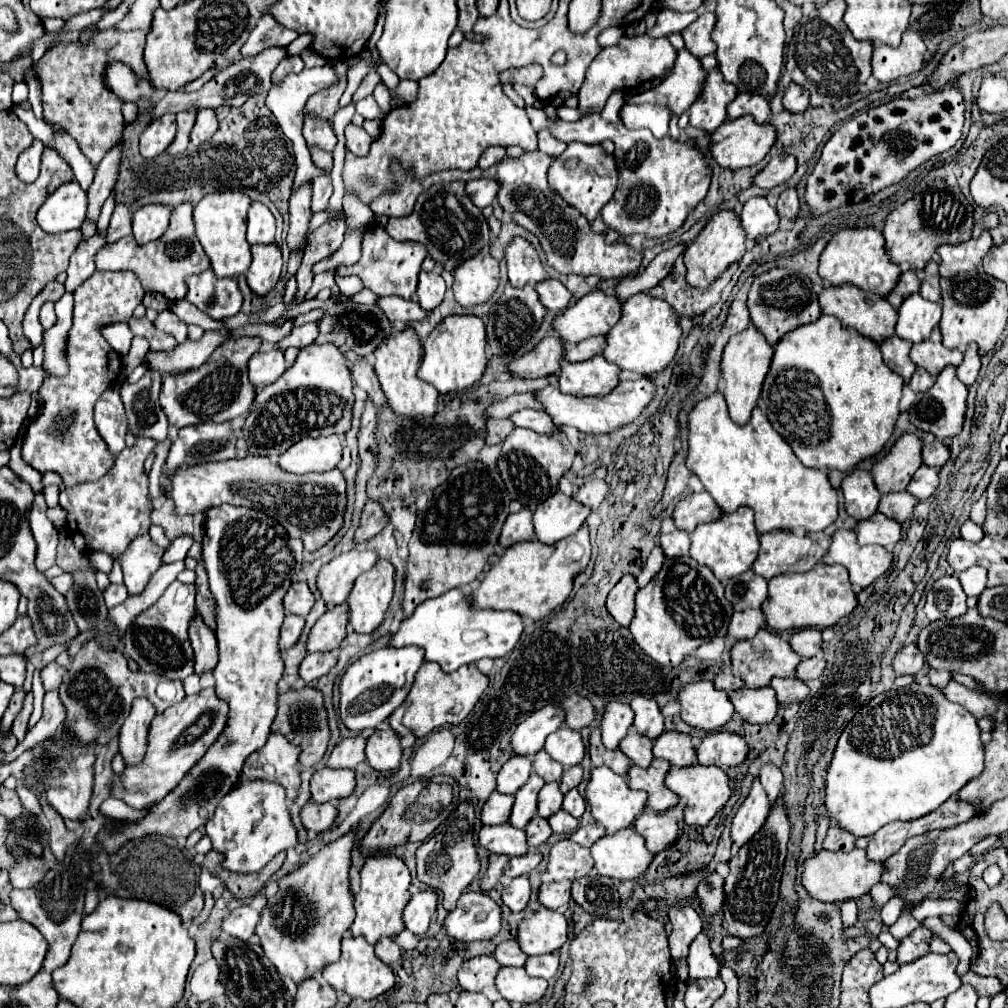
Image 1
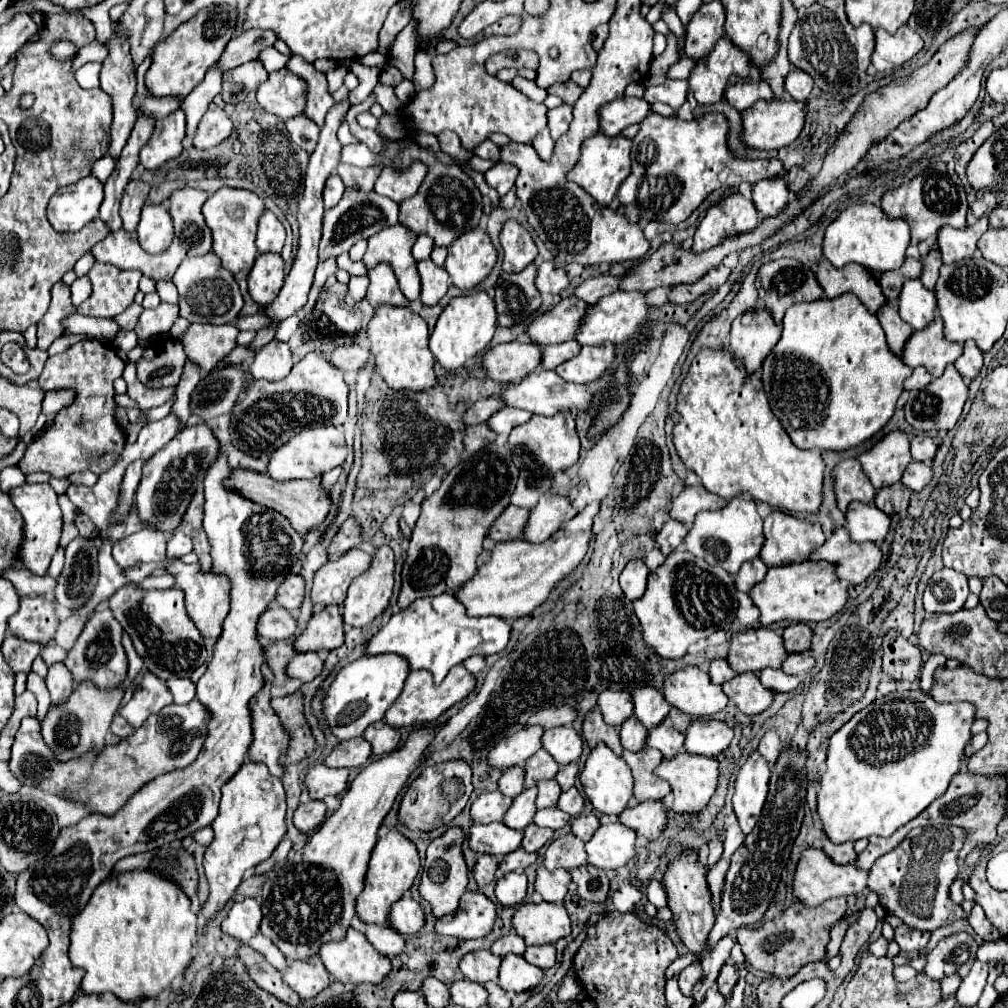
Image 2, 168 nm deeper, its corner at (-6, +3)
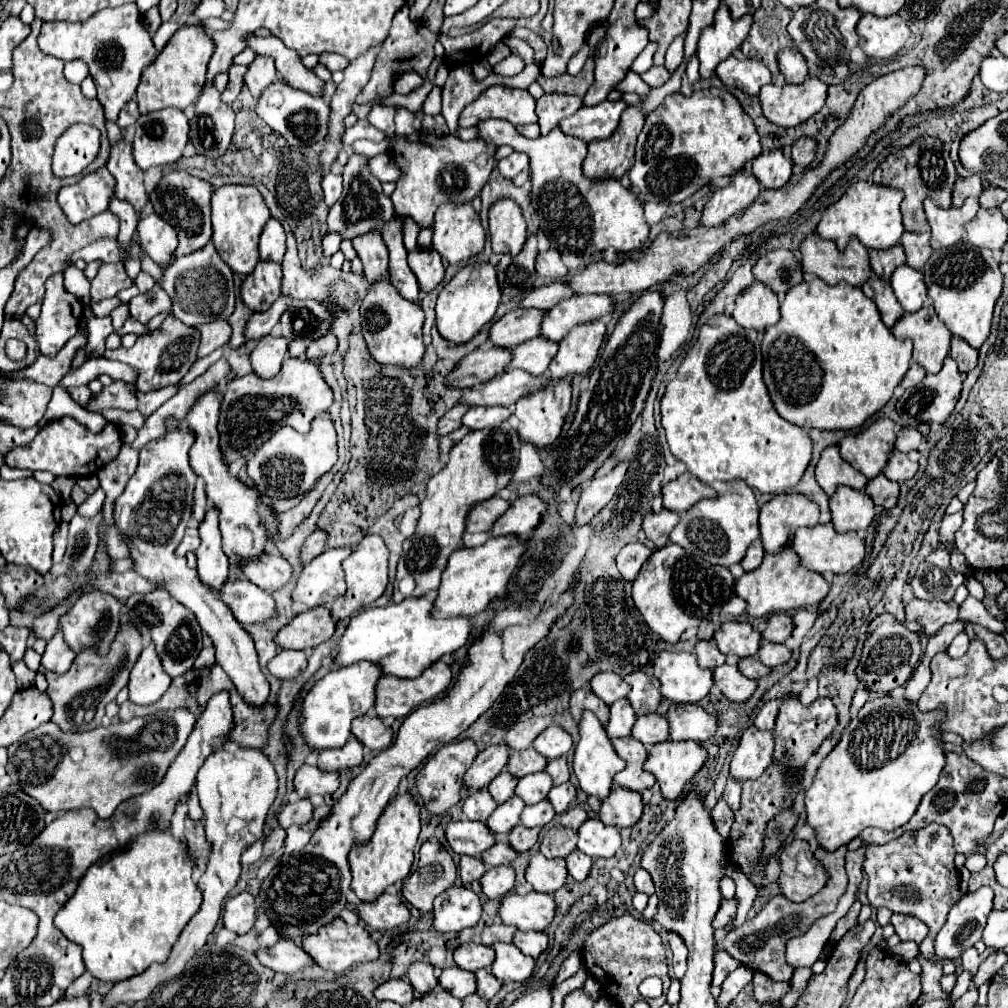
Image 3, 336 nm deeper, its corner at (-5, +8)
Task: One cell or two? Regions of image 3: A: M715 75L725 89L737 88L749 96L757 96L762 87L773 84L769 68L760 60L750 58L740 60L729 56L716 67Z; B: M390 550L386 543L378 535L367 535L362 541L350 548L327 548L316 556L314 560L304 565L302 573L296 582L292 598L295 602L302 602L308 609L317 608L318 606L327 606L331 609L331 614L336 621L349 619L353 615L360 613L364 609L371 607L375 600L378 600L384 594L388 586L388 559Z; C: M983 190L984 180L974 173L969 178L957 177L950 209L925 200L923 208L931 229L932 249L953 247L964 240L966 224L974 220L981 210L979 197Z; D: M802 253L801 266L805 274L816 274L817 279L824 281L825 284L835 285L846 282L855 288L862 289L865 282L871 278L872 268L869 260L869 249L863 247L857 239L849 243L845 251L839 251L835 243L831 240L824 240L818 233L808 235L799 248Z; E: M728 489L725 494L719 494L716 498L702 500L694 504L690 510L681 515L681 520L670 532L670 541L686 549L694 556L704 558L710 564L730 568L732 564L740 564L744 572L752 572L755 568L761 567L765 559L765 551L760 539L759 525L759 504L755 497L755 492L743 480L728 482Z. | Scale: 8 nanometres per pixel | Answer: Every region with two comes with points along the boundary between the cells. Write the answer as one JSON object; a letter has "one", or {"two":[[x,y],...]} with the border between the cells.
{"A":"one","B":{"two":[[352,549],[351,554],[341,563],[346,590],[330,608]]},"C":{"two":[[978,198],[969,196],[960,206],[952,207]]},"D":"one","E":{"two":[[759,539],[756,539],[747,548],[741,562]]}}

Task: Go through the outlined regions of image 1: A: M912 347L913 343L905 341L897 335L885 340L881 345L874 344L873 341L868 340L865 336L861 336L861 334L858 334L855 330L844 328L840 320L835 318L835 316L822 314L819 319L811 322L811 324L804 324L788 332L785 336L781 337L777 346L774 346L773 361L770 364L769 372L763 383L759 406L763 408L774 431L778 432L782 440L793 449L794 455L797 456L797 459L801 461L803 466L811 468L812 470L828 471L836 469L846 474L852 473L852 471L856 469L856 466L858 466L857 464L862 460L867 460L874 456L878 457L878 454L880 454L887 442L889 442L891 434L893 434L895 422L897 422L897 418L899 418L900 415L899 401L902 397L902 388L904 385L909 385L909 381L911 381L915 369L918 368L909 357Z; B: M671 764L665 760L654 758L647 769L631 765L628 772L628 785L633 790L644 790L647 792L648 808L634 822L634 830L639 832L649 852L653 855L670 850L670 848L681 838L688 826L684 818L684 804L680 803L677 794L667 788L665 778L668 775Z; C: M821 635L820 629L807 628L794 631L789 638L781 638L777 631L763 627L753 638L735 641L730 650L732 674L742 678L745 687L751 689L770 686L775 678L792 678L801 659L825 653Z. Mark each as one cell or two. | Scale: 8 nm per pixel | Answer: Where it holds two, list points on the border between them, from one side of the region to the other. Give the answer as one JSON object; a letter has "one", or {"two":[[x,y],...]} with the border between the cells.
{"A":{"two":[[880,345],[879,351],[882,360],[903,379],[904,384]]},"B":{"two":[[679,803],[662,812],[648,807]]},"C":{"two":[[789,638],[789,646],[801,658]]}}

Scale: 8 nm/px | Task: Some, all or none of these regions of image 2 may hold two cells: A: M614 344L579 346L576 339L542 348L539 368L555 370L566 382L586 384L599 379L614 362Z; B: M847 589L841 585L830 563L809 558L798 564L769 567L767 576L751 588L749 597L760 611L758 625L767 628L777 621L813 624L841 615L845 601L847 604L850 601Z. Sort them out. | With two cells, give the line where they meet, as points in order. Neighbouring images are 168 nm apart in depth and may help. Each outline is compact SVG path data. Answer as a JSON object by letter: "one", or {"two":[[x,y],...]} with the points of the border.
{"A":{"two":[[582,346],[573,356],[563,360],[553,369]]},"B":"one"}

